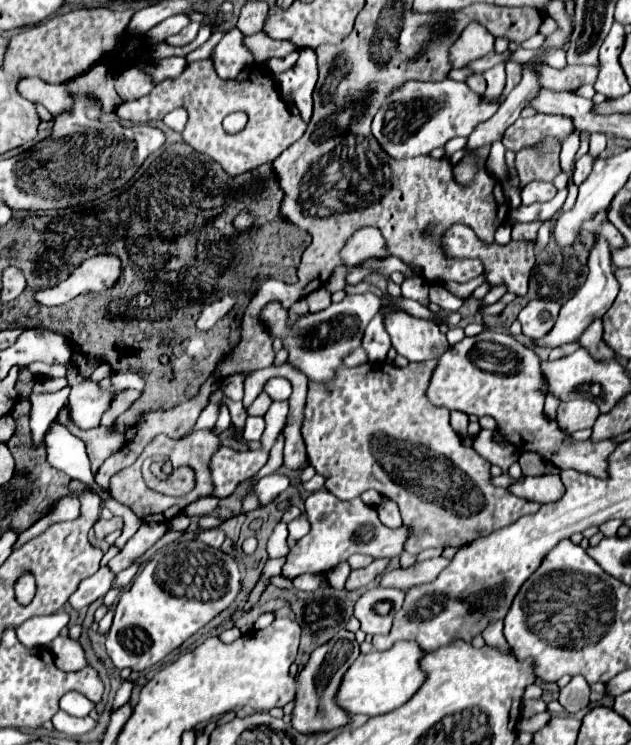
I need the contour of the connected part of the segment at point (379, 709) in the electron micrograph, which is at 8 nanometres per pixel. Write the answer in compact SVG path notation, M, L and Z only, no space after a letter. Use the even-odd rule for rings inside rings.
M396 642L386 652L370 652L360 654L358 660L348 668L342 686L336 694L336 702L346 708L350 714L368 714L378 716L386 714L398 706L402 706L426 680L424 670L420 668L420 660L424 650L416 642Z

